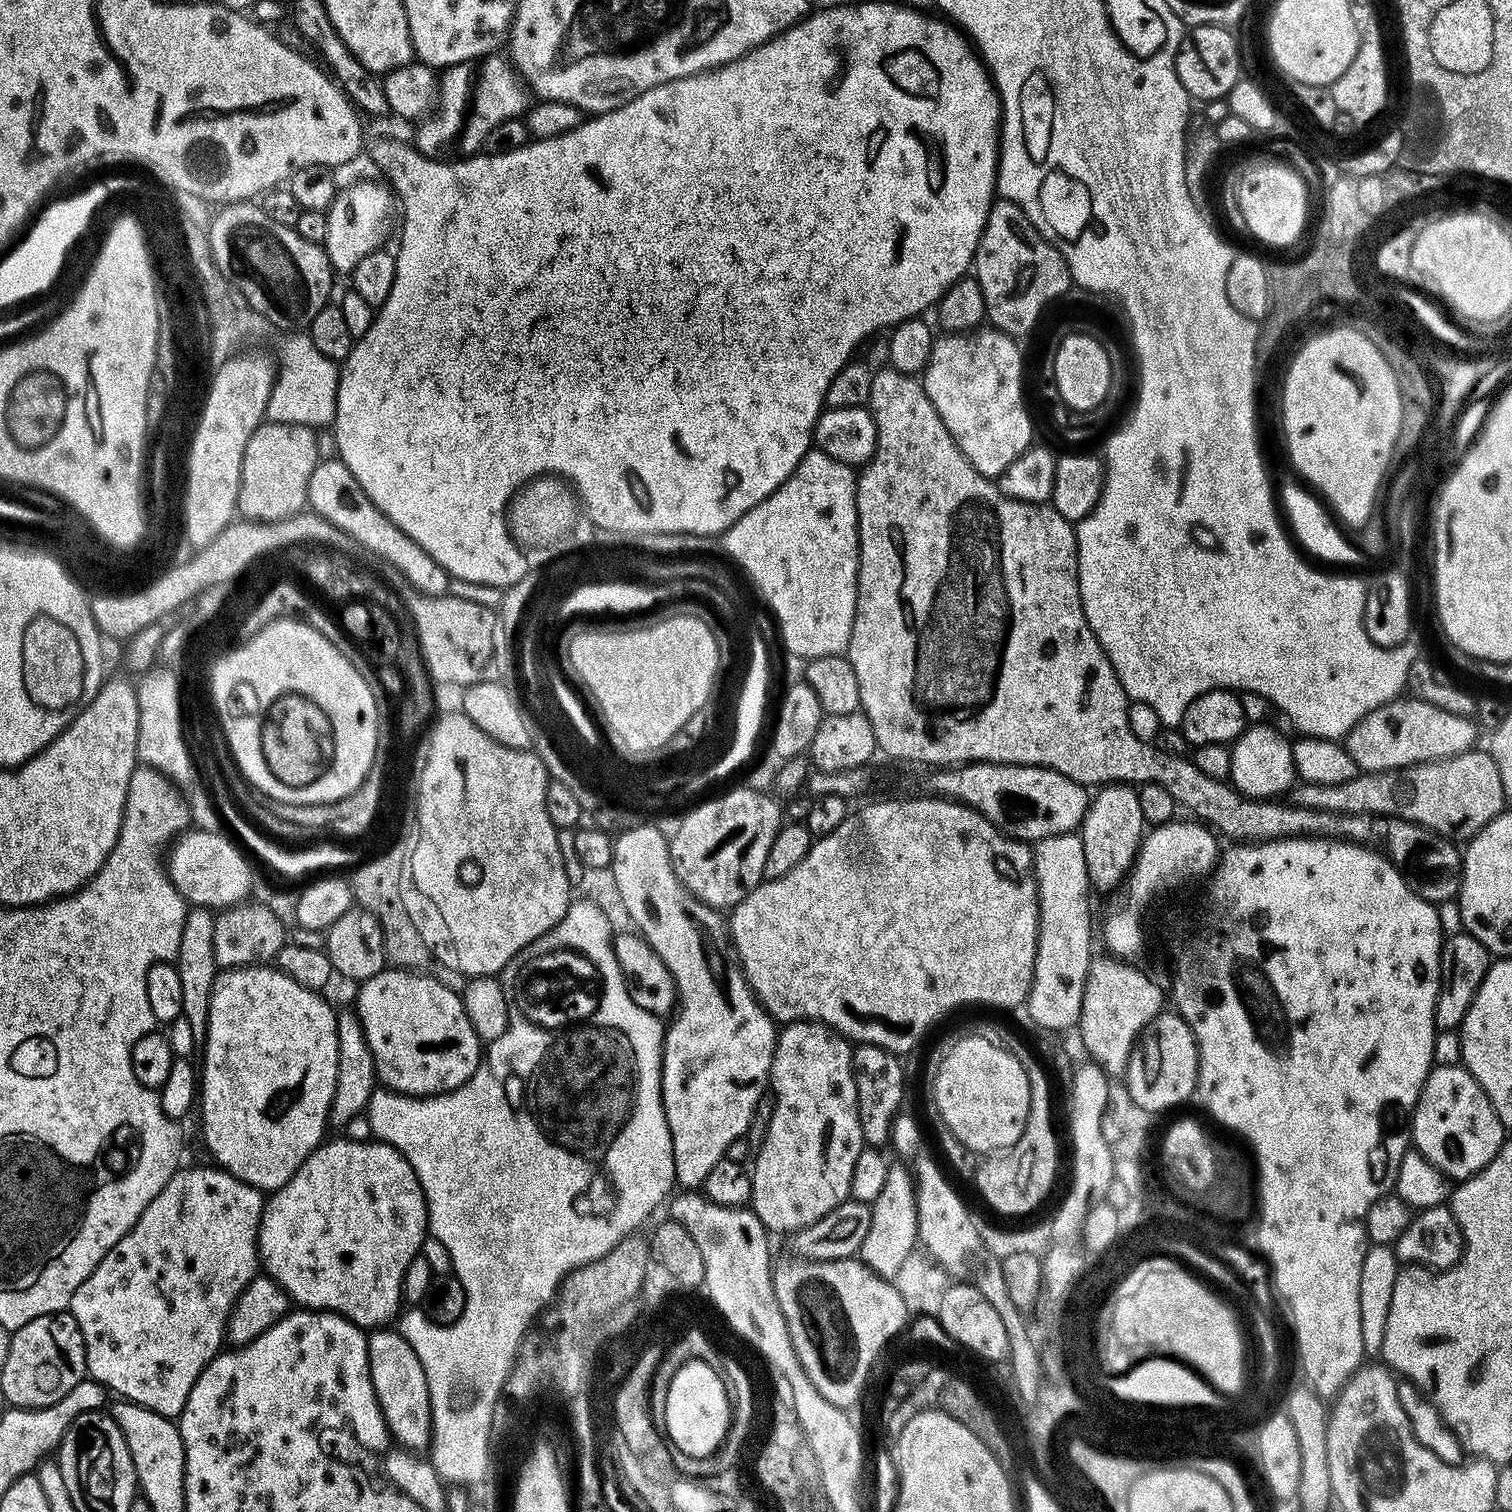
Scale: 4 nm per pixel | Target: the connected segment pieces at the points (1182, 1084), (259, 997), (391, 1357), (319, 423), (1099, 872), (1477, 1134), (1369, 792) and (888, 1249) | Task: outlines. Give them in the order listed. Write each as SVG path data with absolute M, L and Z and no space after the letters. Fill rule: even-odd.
M1162 1010L1145 1026L1128 1059L1126 1085L1130 1098L1148 1113L1164 1112L1196 1092L1199 1065L1200 1055L1190 1025L1174 1010Z
M257 966L254 968L230 968L221 971L217 975L214 982L214 990L210 994L210 1018L208 1019L208 1029L206 1030L206 1042L202 1049L204 1055L204 1068L198 1072L198 1113L200 1112L200 1128L204 1131L204 1144L208 1147L208 1152L213 1156L215 1163L224 1171L229 1172L234 1178L238 1178L242 1182L246 1182L250 1186L263 1190L265 1193L271 1194L276 1189L286 1186L286 1182L290 1182L290 1178L298 1170L298 1166L302 1166L302 1162L306 1162L306 1158L313 1152L315 1148L320 1147L325 1143L326 1135L324 1131L329 1131L330 1128L330 1113L332 1111L332 1103L334 1102L334 1090L338 1082L338 1030L336 1029L337 1013L332 1012L332 1008L323 1000L323 995L320 992L312 992L306 986L298 986L298 982L294 982L294 978L286 978L286 974L282 974L279 968L275 966Z
M392 1326L369 1331L367 1338L370 1378L391 1439L401 1449L427 1449L432 1439L432 1411L426 1370L422 1370L418 1354L414 1354L410 1342Z
M288 334L284 341L280 344L280 360L278 356L278 371L276 374L276 381L272 387L272 393L268 399L268 410L266 413L267 419L274 424L291 424L293 422L311 428L313 430L324 430L329 426L335 425L336 423L336 395L338 394L338 382L340 381L340 368L338 367L337 361L326 358L325 354L314 346L314 342L308 334Z
M1109 784L1091 797L1084 822L1078 835L1086 854L1088 883L1093 889L1108 892L1125 883L1126 877L1136 863L1140 845L1146 835L1142 818L1142 806L1138 806L1138 791L1127 784Z
M1460 1064L1436 1066L1428 1073L1410 1121L1410 1140L1449 1181L1468 1180L1482 1170L1504 1145L1506 1129L1490 1098Z
M1469 750L1460 752L1457 756L1448 756L1444 760L1428 760L1425 764L1411 764L1409 768L1395 768L1389 772L1366 772L1363 774L1353 775L1352 779L1346 782L1338 782L1337 784L1309 784L1300 782L1291 789L1291 803L1296 804L1300 808L1306 810L1322 810L1323 812L1337 812L1343 816L1357 816L1358 814L1370 814L1371 816L1397 816L1403 820L1409 820L1415 824L1421 824L1424 828L1429 828L1432 832L1439 832L1441 836L1452 837L1460 842L1467 842L1476 836L1490 823L1495 816L1499 816L1505 811L1506 801L1504 791L1502 790L1502 778L1498 775L1498 766L1494 766L1494 758L1491 751L1476 752L1477 750Z
M900 1162L889 1165L885 1185L870 1207L870 1229L867 1230L858 1256L861 1263L867 1265L872 1272L892 1280L895 1279L904 1259L917 1247L919 1237L915 1177L907 1165Z

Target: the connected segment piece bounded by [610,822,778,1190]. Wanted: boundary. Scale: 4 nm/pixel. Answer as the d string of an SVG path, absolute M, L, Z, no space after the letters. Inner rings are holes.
M647 822L621 831L614 840L610 875L616 883L620 904L632 919L631 927L644 937L654 954L666 962L666 970L670 970L676 983L678 1003L664 1030L660 1089L674 1150L676 1184L684 1190L696 1190L703 1185L706 1174L710 1174L710 1170L714 1170L714 1166L727 1157L730 1142L745 1135L755 1106L769 1091L778 1024L752 993L739 963L716 957L712 944L725 939L725 921L717 909L706 906L682 886L672 869L668 842L669 837L665 833L663 836Z

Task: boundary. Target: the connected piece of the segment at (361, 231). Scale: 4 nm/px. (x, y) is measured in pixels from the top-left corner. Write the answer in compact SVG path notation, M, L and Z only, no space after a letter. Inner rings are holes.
M360 180L349 188L341 187L334 202L328 207L330 231L326 233L323 249L328 253L333 273L350 274L362 258L385 247L384 239L392 228L392 204L394 193L387 183L375 184L372 180Z

